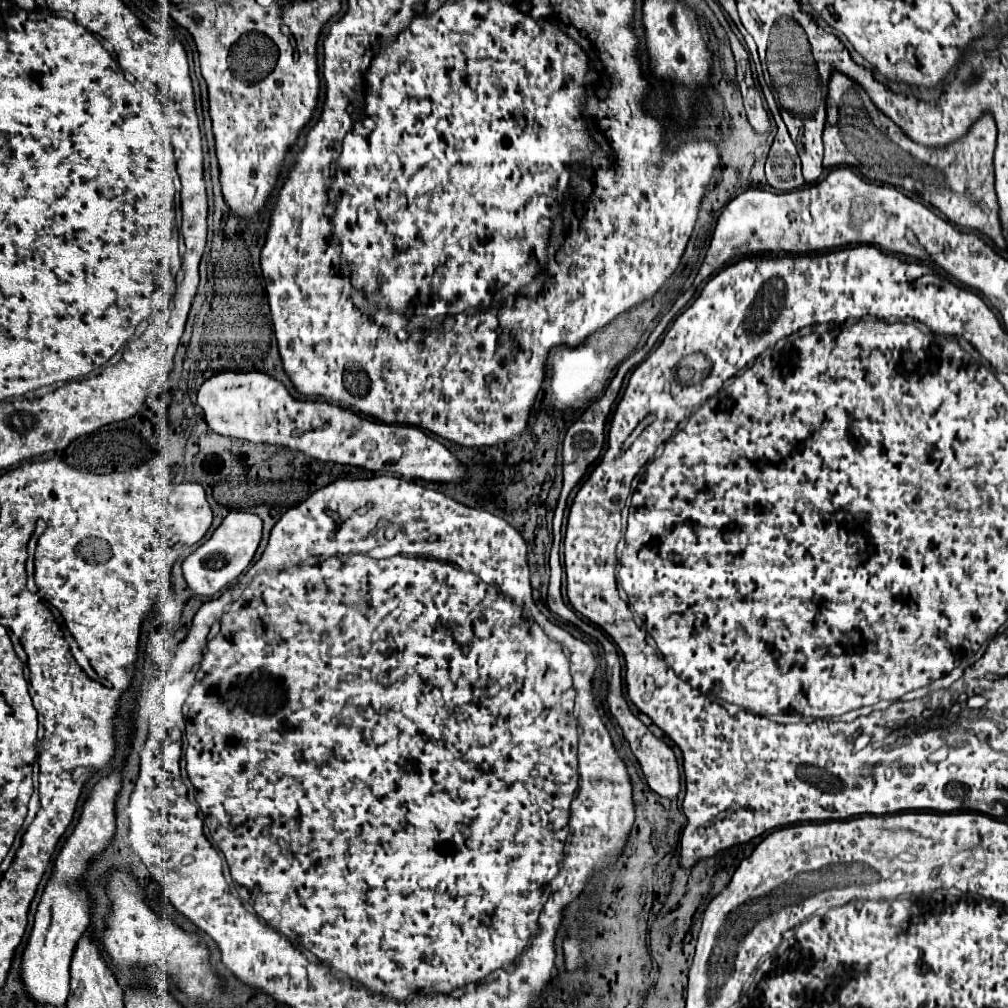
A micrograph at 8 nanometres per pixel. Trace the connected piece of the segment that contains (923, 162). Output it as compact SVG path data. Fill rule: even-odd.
M983 115L979 121L975 121L961 141L941 149L923 149L921 145L911 143L893 121L891 129L841 129L841 139L857 157L857 167L863 177L921 195L923 201L927 199L927 203L947 215L951 223L977 229L1000 250L1006 250L993 189L993 151L997 127L991 115ZM881 165L885 165L885 169L881 169ZM895 181L899 181L899 185L895 185Z

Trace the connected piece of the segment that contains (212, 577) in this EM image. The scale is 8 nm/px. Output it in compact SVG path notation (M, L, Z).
M231 511L223 523L215 529L209 541L205 541L195 553L191 553L183 561L183 575L187 585L197 595L217 595L223 587L227 587L233 579L241 575L241 571L251 563L263 531L263 521L249 517L249 511Z

